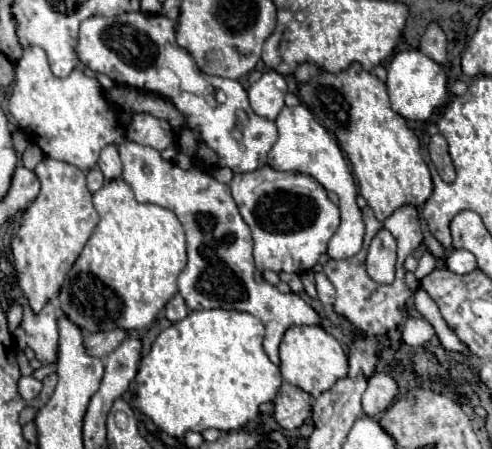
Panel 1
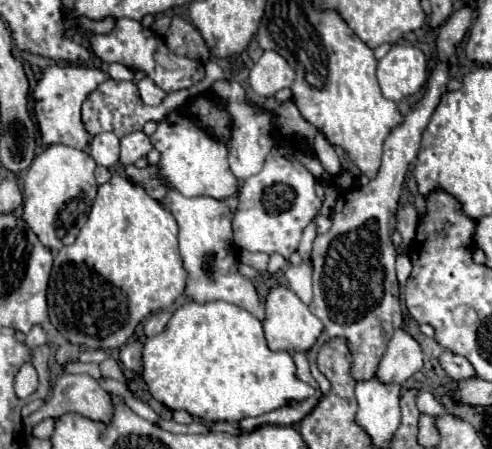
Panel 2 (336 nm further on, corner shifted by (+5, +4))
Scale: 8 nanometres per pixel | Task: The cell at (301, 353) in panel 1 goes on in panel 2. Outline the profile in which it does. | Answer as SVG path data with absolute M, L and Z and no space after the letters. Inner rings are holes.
M274 287L270 289L266 297L266 319L264 319L264 333L268 347L272 351L288 351L288 353L308 353L310 347L318 341L320 333L324 331L322 321L310 313L308 305L304 305L296 293L292 293L286 287Z

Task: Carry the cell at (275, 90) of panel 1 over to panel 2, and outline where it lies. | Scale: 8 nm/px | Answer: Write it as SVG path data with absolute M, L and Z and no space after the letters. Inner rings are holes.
M264 51L264 55L250 69L250 87L262 95L272 97L284 87L290 87L294 81L292 67L276 51Z

